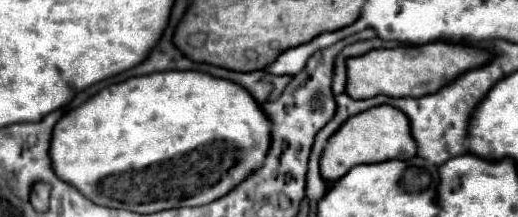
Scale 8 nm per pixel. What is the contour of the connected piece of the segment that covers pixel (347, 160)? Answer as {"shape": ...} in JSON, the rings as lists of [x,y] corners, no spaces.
{"shape":[[[379,105],[349,117],[335,131],[335,135],[329,137],[321,157],[323,165],[319,161],[319,167],[321,167],[321,177],[325,177],[325,181],[337,181],[355,165],[381,163],[389,159],[411,159],[415,157],[415,153],[417,145],[411,137],[407,117],[395,107]]]}

